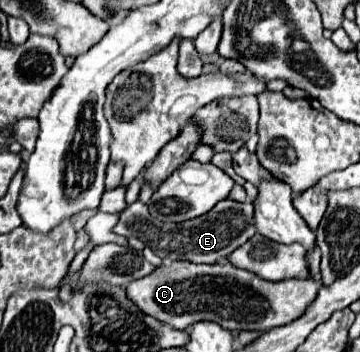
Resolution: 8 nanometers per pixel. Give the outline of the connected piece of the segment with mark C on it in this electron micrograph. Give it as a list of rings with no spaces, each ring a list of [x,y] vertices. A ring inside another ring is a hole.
[[[173,262],[169,266],[155,268],[149,276],[133,280],[129,284],[129,298],[149,316],[171,324],[177,330],[187,330],[189,326],[209,320],[217,322],[225,330],[271,330],[275,326],[285,326],[297,320],[305,308],[315,300],[323,284],[307,280],[281,280],[267,282],[253,272],[241,270],[231,262],[221,264],[193,264],[193,262]]]

